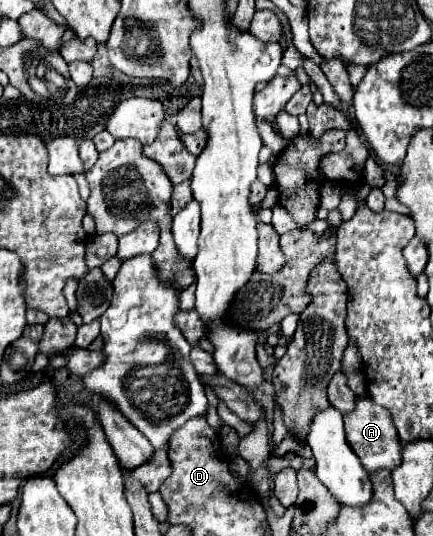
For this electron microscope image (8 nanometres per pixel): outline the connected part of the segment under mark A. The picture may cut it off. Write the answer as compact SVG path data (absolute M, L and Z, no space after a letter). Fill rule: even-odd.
M358 398L356 408L352 412L344 414L344 428L346 428L348 444L352 446L352 450L356 452L356 456L360 458L362 466L368 472L382 470L382 468L392 470L400 464L402 442L396 434L396 426L392 422L392 416L388 414L388 410L384 410L384 406L376 406L370 398Z

